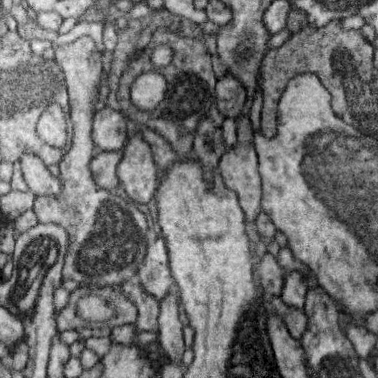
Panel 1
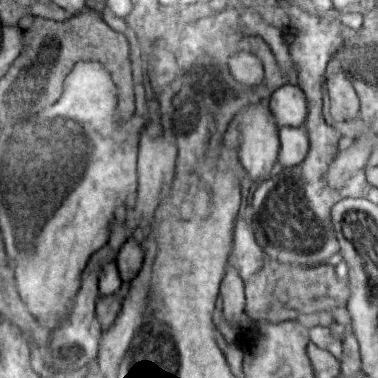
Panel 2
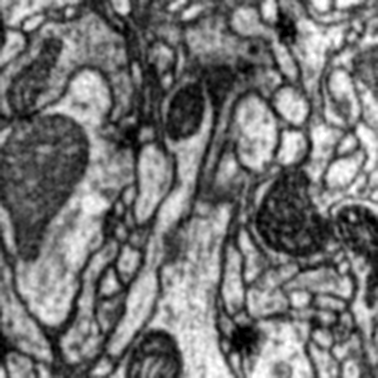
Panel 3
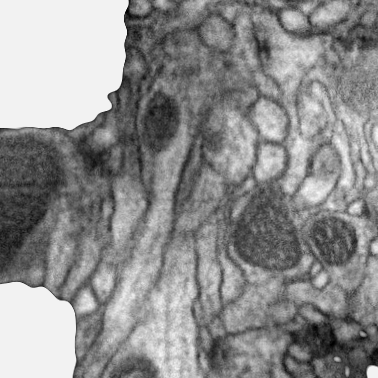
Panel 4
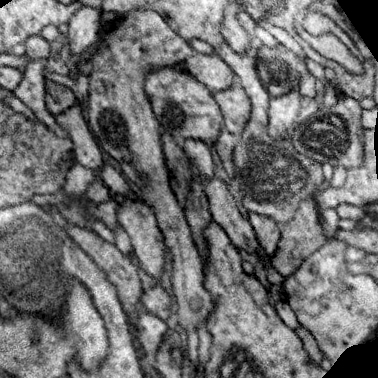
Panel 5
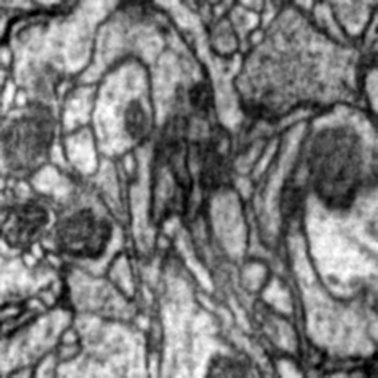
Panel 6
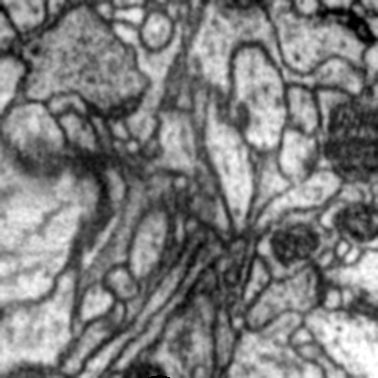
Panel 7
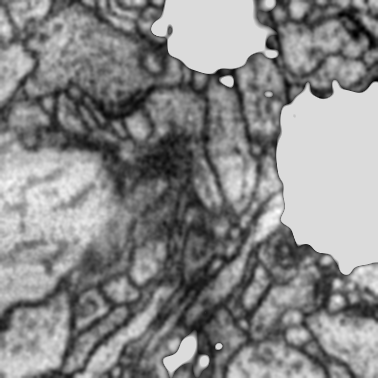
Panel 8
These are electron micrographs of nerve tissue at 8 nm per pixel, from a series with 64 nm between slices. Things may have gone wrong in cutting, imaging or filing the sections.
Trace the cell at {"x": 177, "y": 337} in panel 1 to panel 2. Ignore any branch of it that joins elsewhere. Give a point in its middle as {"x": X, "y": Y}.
{"x": 233, "y": 289}

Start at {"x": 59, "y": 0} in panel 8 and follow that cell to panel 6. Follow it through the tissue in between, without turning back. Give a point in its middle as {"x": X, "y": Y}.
{"x": 325, "y": 21}

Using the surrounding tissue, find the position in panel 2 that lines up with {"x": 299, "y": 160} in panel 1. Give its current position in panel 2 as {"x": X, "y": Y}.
{"x": 98, "y": 145}

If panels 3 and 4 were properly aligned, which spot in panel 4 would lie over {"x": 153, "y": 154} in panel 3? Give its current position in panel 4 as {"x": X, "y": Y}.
{"x": 129, "y": 170}

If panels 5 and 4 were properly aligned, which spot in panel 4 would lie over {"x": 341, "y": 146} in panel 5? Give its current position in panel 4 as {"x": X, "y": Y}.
{"x": 340, "y": 253}

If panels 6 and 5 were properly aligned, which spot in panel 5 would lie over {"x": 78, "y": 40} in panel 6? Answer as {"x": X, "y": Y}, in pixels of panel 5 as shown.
{"x": 177, "y": 15}

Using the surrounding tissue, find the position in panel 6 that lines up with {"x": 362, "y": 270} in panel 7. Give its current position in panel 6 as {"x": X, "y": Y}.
{"x": 15, "y": 270}

